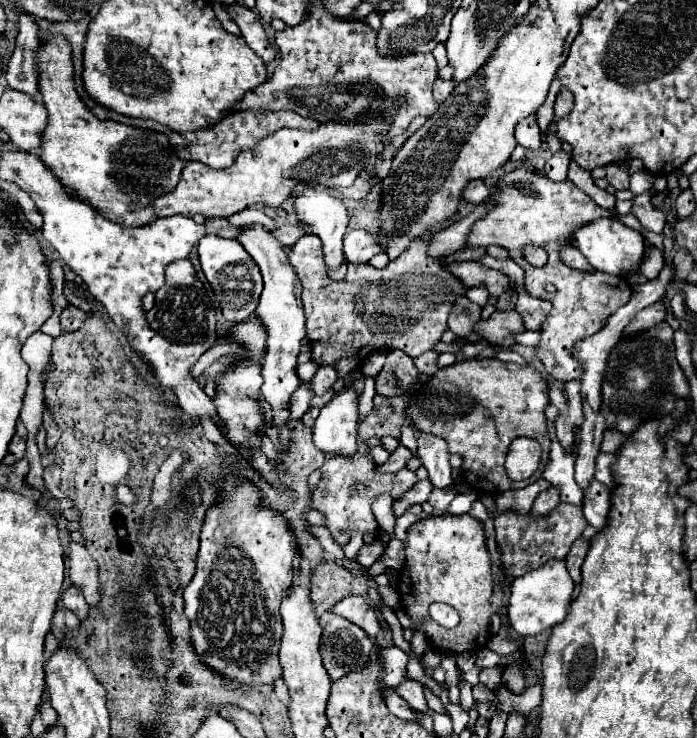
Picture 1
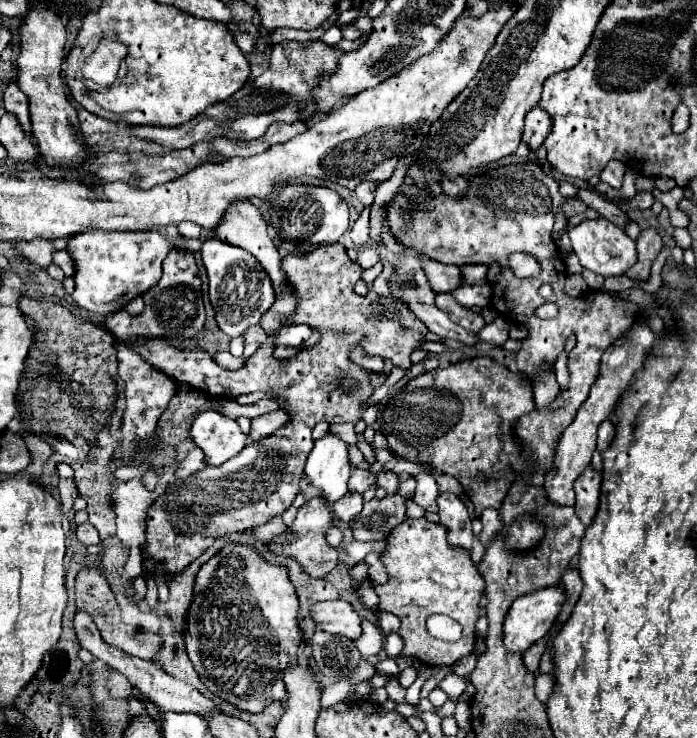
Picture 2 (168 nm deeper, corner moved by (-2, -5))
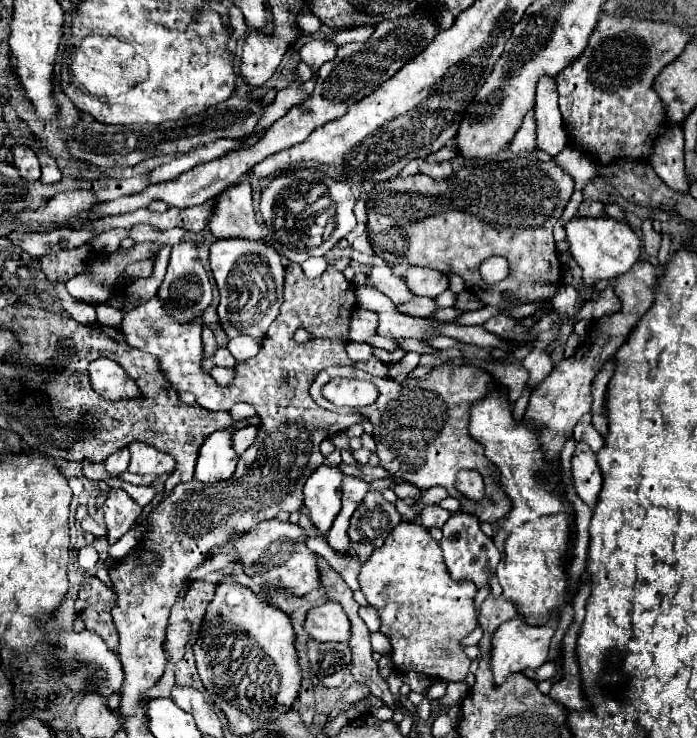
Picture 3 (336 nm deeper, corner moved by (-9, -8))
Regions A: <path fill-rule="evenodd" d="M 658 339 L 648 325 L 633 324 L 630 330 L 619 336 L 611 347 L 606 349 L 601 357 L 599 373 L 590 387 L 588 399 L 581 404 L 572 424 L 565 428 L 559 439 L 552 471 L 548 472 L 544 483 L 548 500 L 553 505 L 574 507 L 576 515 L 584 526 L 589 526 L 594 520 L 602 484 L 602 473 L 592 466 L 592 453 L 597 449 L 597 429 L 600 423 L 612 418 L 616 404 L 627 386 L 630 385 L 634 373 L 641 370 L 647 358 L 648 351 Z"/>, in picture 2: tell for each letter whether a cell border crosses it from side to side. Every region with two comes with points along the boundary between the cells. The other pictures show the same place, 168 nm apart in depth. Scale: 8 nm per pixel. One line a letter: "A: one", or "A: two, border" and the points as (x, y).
A: two, border (590, 462), (573, 481), (574, 506)

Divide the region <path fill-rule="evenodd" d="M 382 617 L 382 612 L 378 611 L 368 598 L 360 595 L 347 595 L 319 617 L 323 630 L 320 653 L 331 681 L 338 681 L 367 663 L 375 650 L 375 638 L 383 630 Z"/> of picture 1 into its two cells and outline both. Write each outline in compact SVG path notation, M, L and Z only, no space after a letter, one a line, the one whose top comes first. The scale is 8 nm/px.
M347 595L334 604L333 611L362 628L373 640L383 630L382 612L378 611L366 597Z
M333 608L327 609L319 617L319 623L323 630L320 638L320 653L331 681L338 681L350 672L358 671L363 664L367 663L373 650L375 650L375 640L367 635L366 631L345 617L334 613Z

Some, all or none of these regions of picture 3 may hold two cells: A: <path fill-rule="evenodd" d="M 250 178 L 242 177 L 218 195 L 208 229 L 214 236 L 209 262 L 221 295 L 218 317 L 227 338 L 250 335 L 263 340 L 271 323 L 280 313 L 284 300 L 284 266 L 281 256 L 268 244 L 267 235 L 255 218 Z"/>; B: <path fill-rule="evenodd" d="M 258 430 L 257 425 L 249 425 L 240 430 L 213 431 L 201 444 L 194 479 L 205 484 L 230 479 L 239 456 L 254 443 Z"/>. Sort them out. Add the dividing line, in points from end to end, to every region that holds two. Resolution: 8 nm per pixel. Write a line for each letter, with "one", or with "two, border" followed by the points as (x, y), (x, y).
A: two, border (214, 239), (242, 237), (258, 239), (266, 243)
B: two, border (234, 430), (231, 435), (231, 446), (238, 456)

